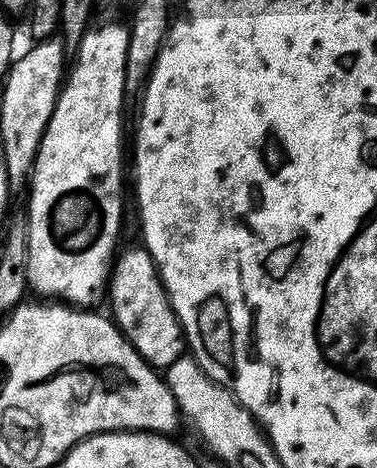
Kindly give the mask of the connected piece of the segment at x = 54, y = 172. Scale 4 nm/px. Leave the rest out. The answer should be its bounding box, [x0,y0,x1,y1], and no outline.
[27,24,131,306]

